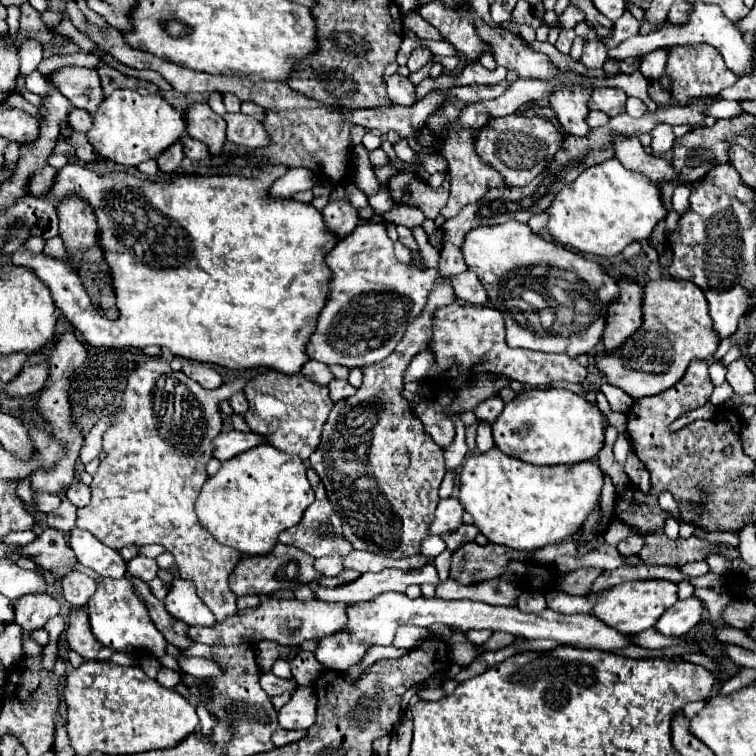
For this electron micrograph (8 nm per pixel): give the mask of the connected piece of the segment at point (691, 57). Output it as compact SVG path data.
M706 43L678 45L678 47L668 47L666 51L668 51L668 61L664 73L672 81L672 101L676 105L686 105L692 99L718 95L722 89L732 87L736 83L736 77L734 73L730 73L730 69L726 69L720 51Z

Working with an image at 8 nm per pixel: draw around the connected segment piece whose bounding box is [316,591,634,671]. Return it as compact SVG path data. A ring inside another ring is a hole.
M382 593L370 601L362 601L350 607L350 623L342 633L334 637L324 637L316 649L316 659L336 671L348 671L348 667L360 663L364 653L374 645L392 645L392 637L396 627L400 625L418 625L430 627L432 623L446 623L454 629L490 629L490 631L506 631L512 635L522 635L526 639L552 639L562 645L572 645L580 649L602 649L602 651L618 651L626 649L632 643L632 635L620 633L614 627L608 627L594 615L562 615L552 609L544 609L542 613L522 613L516 607L496 607L478 601L446 601L438 597L418 597L410 599L406 593Z

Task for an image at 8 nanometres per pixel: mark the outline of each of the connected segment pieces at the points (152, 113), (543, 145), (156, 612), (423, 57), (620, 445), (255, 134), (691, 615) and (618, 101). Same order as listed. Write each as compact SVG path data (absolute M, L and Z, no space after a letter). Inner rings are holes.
M118 89L106 97L92 115L92 127L86 133L90 145L104 159L112 159L126 167L156 159L186 131L184 113L166 103L160 95L140 95L132 89Z
M506 115L496 117L490 123L490 129L482 129L476 149L488 165L494 165L494 169L498 169L502 177L506 177L508 185L524 187L554 161L554 155L562 151L562 145L564 135L550 119L536 115Z
M132 579L132 581L134 581L134 585L138 585L138 593L142 593L142 597L146 597L146 601L150 601L150 617L154 617L154 625L158 625L158 631L166 637L166 641L176 645L178 649L188 649L192 645L192 639L188 635L190 627L186 623L174 619L166 611L164 603L152 597L152 593L150 593L146 583L142 583L138 579Z
M418 45L412 53L410 53L410 59L408 59L408 69L410 71L418 71L420 67L424 67L426 63L430 63L430 59L432 59L432 51L428 49L428 47L422 47L422 45Z
M618 433L618 439L616 439L616 445L614 445L614 457L620 465L626 463L626 457L628 457L628 447L630 447L630 441L628 441L628 433Z
M226 113L224 121L228 123L228 141L244 147L262 147L268 145L268 135L260 121L244 113Z
M694 595L678 601L658 619L658 631L662 635L686 635L690 633L702 619L704 603Z
M616 87L596 89L594 97L590 99L590 109L600 109L610 117L624 113L624 107L626 107L626 95L622 89L616 89Z

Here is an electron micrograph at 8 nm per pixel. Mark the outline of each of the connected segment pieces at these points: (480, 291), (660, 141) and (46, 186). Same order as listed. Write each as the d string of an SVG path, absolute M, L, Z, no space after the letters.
M464 271L456 277L450 277L450 285L455 290L456 296L464 301L470 301L474 305L484 305L488 301L486 289L472 271Z
M658 123L650 131L650 135L652 135L650 147L652 147L654 155L662 155L662 153L666 153L666 151L672 149L672 145L674 145L674 133L672 133L672 127L668 123Z
M44 167L42 171L38 171L34 177L30 177L30 193L32 195L38 195L38 197L44 197L52 191L52 185L54 185L54 179L56 179L56 169L54 167Z

